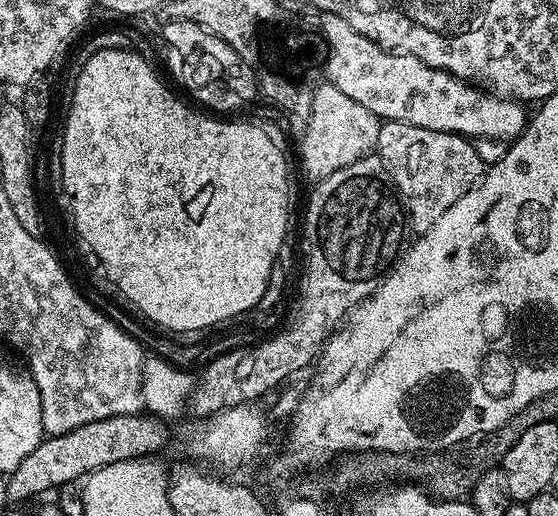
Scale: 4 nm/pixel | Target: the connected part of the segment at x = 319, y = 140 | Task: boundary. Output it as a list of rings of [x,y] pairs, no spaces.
[[[321,82],[316,85],[311,102],[311,114],[304,121],[305,133],[301,136],[301,168],[313,182],[359,162],[376,149],[379,130],[382,126],[380,116],[371,114],[367,106],[355,102],[334,84]]]

